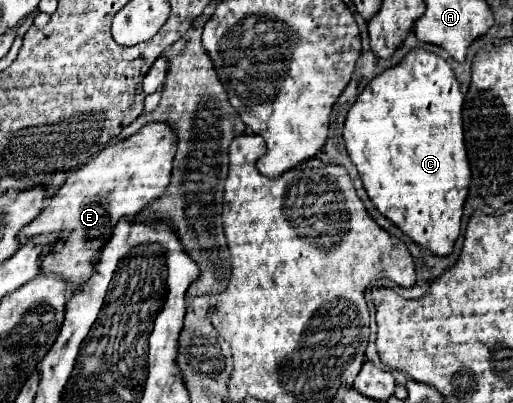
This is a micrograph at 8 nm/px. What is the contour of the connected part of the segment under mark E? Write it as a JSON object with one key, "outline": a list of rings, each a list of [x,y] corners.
{"outline":[[[152,122],[142,126],[130,138],[106,146],[96,158],[76,170],[46,202],[46,208],[40,212],[40,216],[28,224],[28,228],[24,228],[24,236],[20,236],[20,240],[28,240],[40,234],[62,234],[62,240],[46,256],[42,272],[60,274],[74,286],[82,284],[82,280],[88,280],[96,264],[96,256],[108,242],[108,236],[112,236],[116,222],[122,216],[132,220],[142,206],[158,198],[168,188],[176,142],[178,136],[174,126],[166,122]]]}

